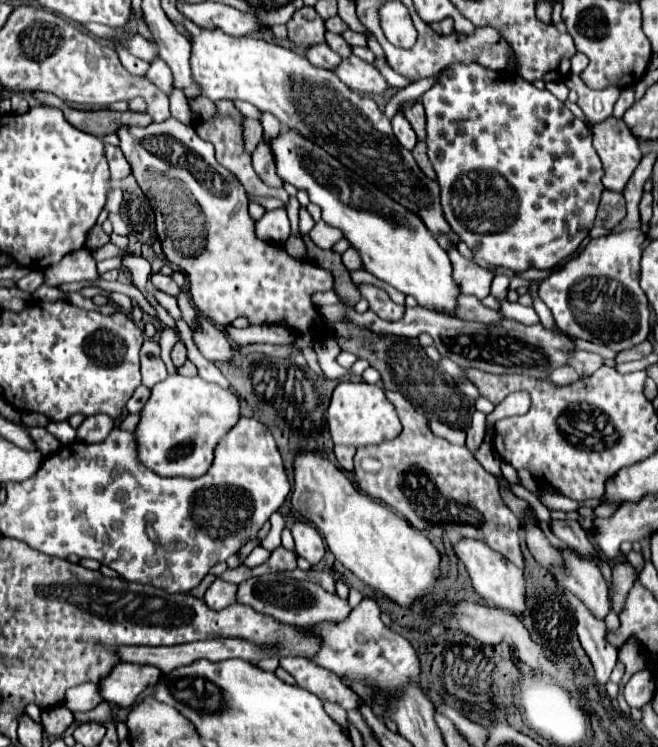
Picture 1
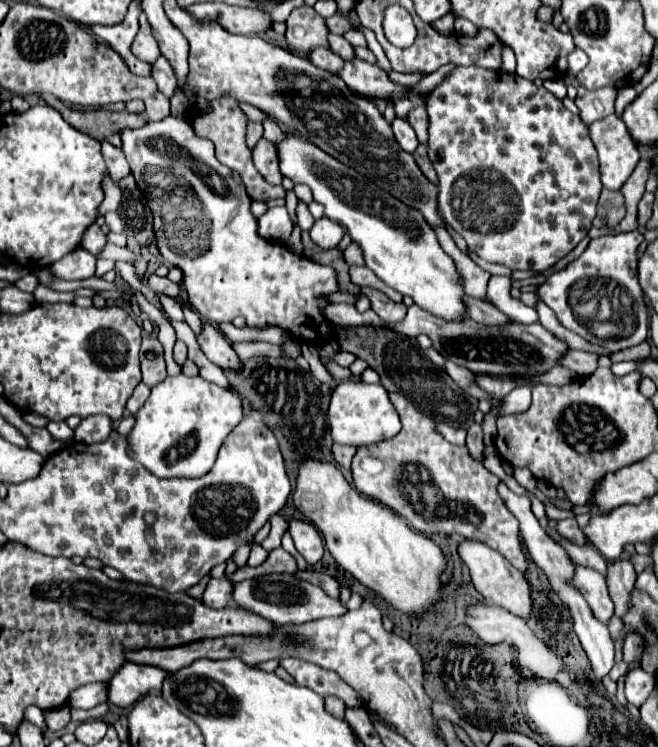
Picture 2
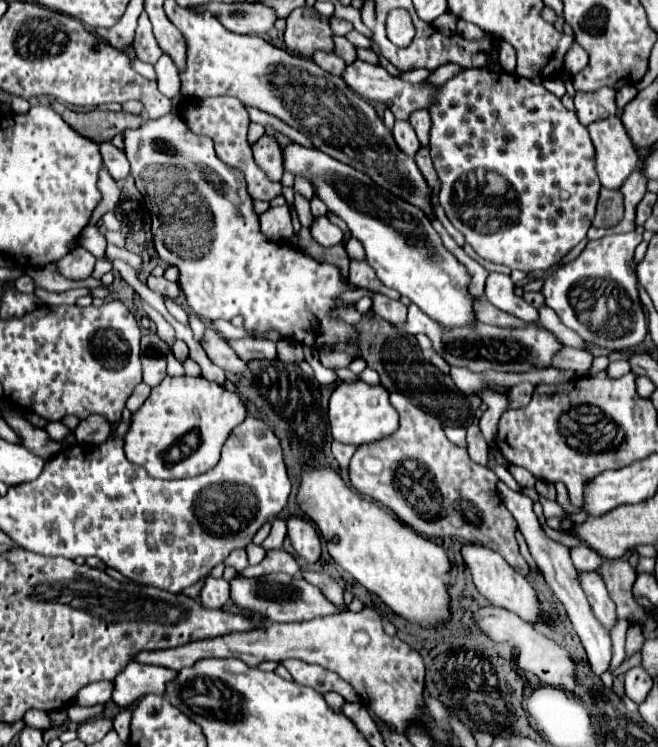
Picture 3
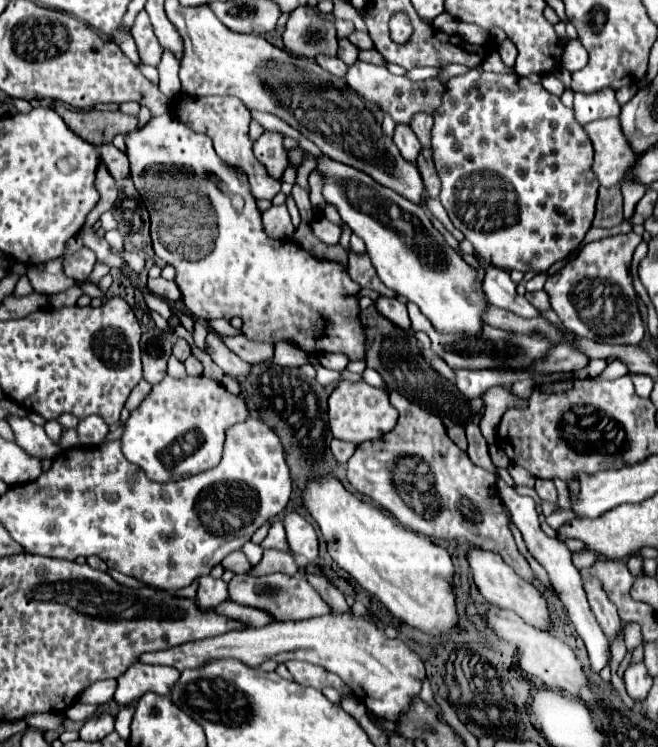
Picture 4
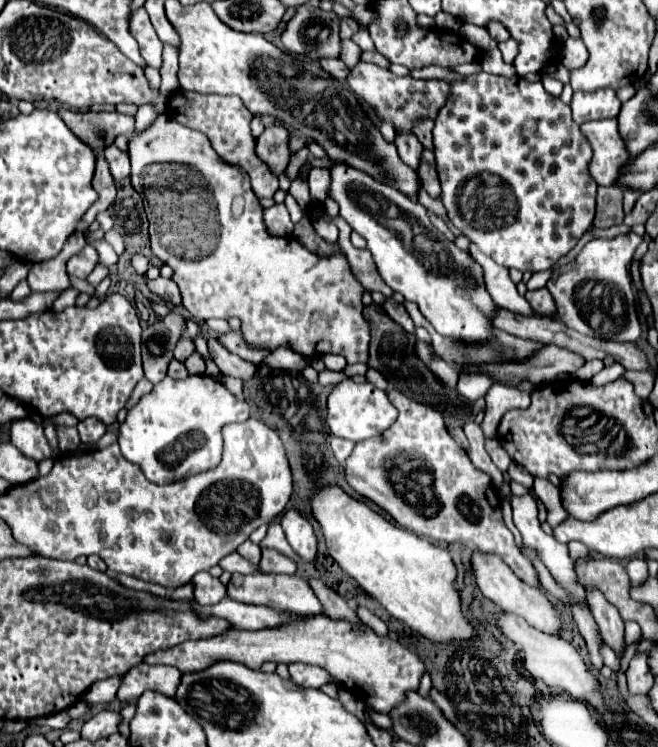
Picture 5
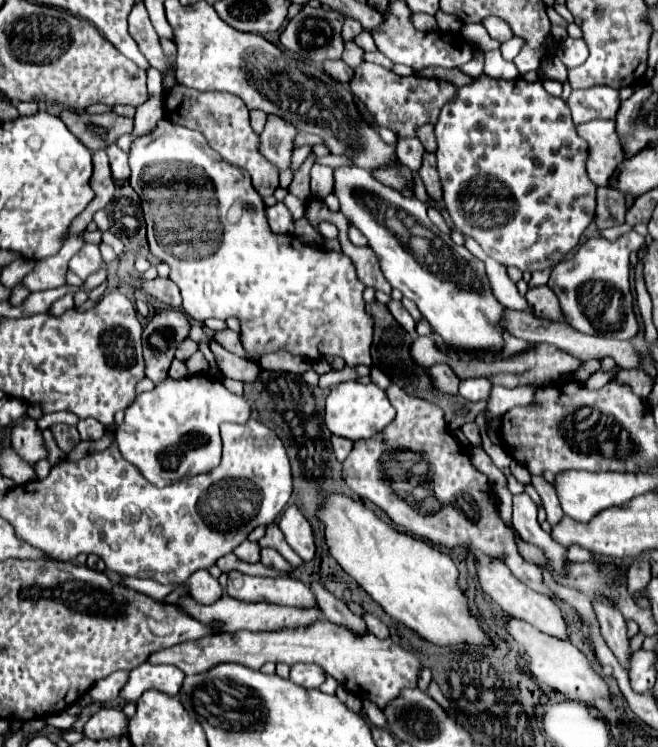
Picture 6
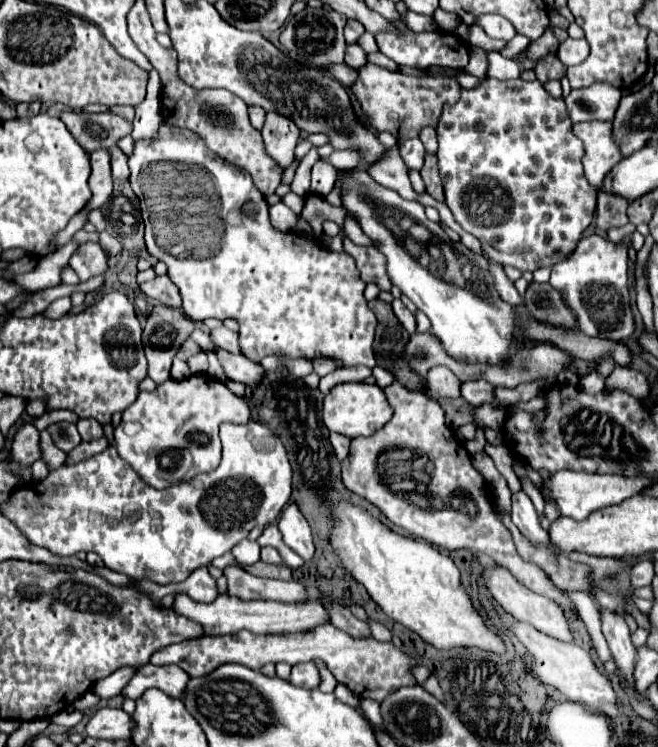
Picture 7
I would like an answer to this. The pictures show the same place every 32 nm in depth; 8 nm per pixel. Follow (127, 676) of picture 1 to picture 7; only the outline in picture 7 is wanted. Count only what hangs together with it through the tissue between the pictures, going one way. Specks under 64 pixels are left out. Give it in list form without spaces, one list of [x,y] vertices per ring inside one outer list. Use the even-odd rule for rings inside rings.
[[[148,662],[146,666],[138,668],[138,672],[122,690],[122,694],[136,700],[148,688],[160,688],[172,698],[182,698],[182,690],[186,690],[188,680],[190,676],[182,672],[178,666],[154,666]]]

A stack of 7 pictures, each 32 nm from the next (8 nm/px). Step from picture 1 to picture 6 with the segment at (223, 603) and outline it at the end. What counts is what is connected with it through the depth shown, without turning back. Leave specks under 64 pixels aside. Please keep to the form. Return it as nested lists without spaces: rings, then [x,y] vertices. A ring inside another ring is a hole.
[[[198,570],[194,572],[186,584],[182,584],[188,588],[190,596],[196,600],[196,602],[202,602],[202,604],[214,604],[224,592],[218,584],[216,578],[212,578],[208,574],[208,570]]]

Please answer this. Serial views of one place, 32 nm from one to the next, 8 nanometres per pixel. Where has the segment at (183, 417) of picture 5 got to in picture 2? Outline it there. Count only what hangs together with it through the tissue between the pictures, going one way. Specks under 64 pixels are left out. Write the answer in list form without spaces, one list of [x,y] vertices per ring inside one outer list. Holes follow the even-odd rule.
[[[184,374],[168,376],[166,380],[162,380],[152,388],[150,398],[136,414],[134,428],[128,434],[130,458],[134,458],[138,464],[142,464],[146,470],[150,470],[158,478],[198,478],[214,466],[222,442],[242,418],[244,418],[242,402],[238,394],[234,394],[232,390],[206,382],[200,376],[196,378],[188,378]]]

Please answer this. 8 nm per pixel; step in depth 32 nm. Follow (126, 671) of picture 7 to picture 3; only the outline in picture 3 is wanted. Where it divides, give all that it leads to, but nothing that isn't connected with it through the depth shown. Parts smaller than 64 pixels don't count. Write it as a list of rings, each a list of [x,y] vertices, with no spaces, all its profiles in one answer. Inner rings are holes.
[[[112,682],[88,684],[74,696],[74,704],[80,704],[80,706],[106,704],[110,700],[110,690],[112,690]]]

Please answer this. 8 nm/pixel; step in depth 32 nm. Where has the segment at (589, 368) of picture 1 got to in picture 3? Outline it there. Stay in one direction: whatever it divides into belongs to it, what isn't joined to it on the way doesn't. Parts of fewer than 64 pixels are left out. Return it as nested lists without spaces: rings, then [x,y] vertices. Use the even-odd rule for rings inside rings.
[[[562,346],[558,354],[554,356],[554,362],[550,362],[550,368],[558,370],[572,370],[576,374],[586,374],[592,364],[592,356],[586,350],[576,350],[570,346]]]

